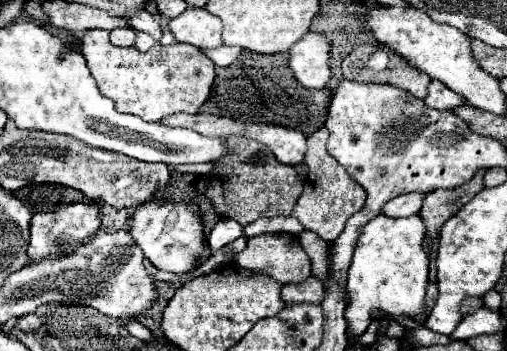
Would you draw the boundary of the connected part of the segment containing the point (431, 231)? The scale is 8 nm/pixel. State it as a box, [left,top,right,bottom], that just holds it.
[418,172,484,262]

